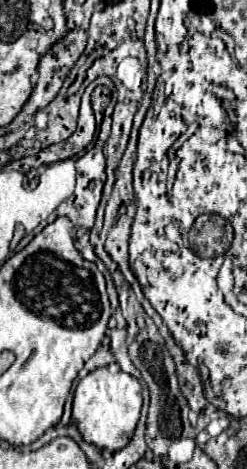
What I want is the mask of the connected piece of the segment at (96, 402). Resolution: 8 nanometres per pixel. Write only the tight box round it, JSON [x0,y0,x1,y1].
[72,367,142,451]

